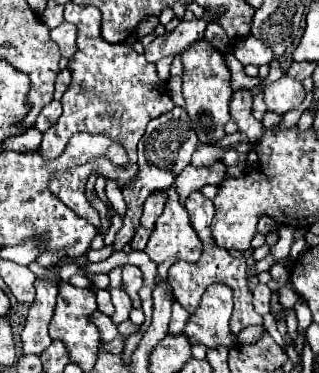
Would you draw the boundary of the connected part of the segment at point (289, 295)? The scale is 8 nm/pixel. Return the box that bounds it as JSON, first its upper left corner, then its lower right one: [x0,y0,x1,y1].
[279,285,299,307]

